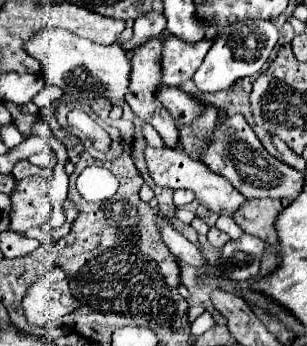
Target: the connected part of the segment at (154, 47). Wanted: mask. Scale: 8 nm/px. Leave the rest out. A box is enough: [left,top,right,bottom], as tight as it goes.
[127,34,179,146]

